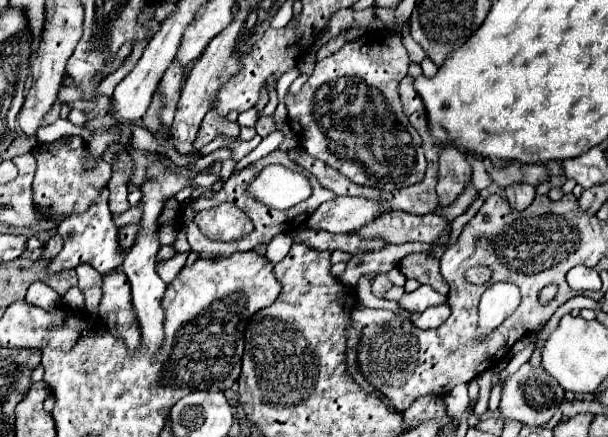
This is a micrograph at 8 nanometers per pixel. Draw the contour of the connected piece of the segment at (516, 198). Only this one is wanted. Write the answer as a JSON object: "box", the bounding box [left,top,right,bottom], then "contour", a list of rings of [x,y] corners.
{"box":[505,184,535,210],"contour":[[[513,184],[505,190],[505,196],[507,196],[507,202],[511,204],[511,208],[525,210],[535,198],[535,188],[529,184]]]}

